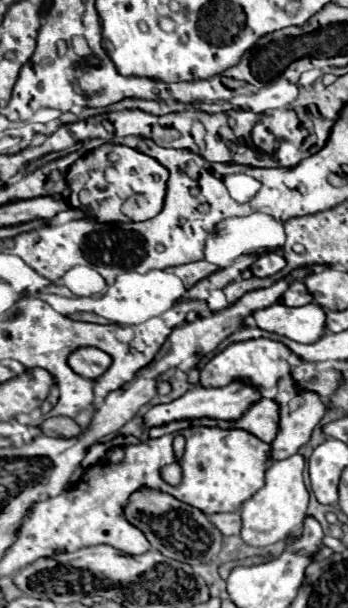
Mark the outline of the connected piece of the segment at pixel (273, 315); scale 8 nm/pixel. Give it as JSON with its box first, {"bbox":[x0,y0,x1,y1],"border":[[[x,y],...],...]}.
{"bbox":[253,302,325,344],"border":[[[277,302],[253,312],[253,318],[261,330],[287,336],[301,344],[311,344],[325,334],[325,312],[313,304],[289,308]]]}

